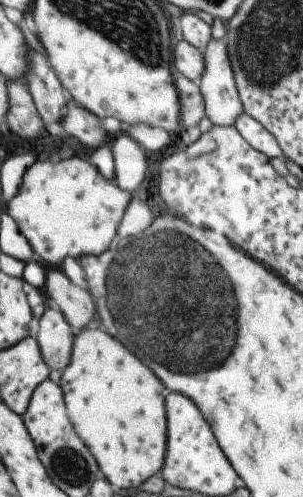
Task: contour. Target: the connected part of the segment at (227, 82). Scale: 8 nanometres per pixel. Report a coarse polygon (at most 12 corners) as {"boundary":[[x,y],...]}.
{"boundary":[[227,39],[203,53],[199,81],[213,125],[237,126],[245,108]]}

